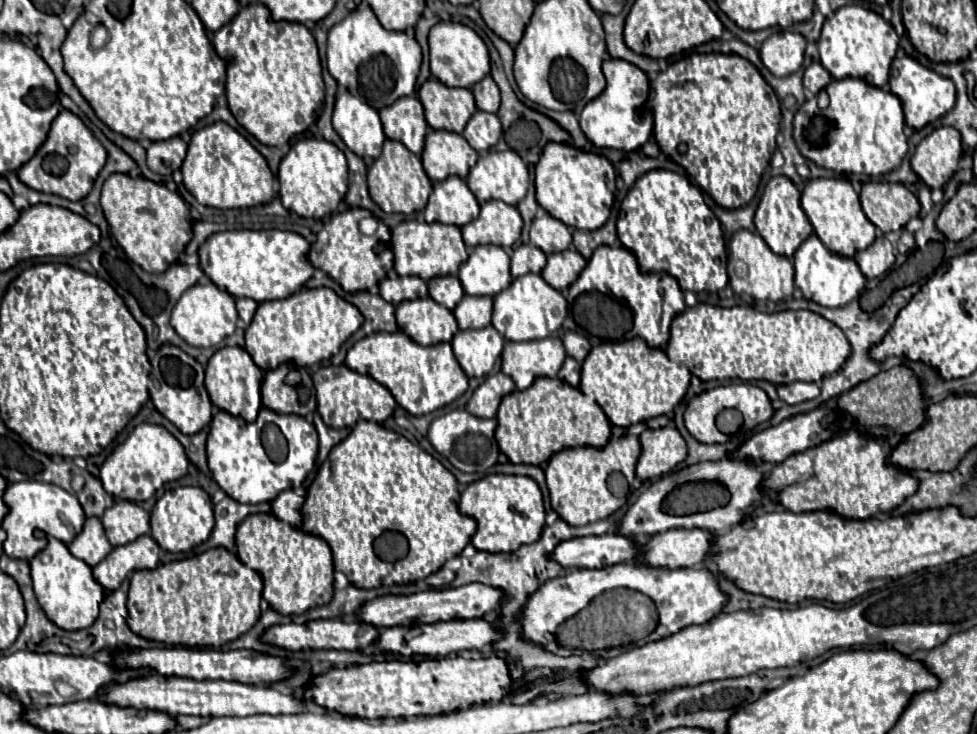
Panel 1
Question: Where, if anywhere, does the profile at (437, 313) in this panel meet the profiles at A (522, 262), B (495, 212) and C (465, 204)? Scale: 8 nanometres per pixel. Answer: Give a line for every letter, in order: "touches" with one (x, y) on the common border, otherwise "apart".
A: apart
B: apart
C: apart

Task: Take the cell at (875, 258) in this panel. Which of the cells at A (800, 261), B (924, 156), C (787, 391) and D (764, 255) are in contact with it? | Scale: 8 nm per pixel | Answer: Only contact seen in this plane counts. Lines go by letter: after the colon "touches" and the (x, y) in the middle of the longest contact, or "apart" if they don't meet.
A: touches (859, 268)
B: apart
C: apart
D: apart

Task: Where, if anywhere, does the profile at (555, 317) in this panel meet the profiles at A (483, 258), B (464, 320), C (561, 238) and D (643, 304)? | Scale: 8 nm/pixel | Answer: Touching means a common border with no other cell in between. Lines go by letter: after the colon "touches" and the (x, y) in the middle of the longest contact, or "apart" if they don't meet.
A: touches (504, 288)
B: touches (492, 310)
C: apart
D: touches (567, 303)

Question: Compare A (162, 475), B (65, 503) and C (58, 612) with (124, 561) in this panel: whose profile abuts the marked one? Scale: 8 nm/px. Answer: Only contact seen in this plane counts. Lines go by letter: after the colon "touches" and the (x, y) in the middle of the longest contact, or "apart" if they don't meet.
A: apart
B: apart
C: touches (96, 580)

